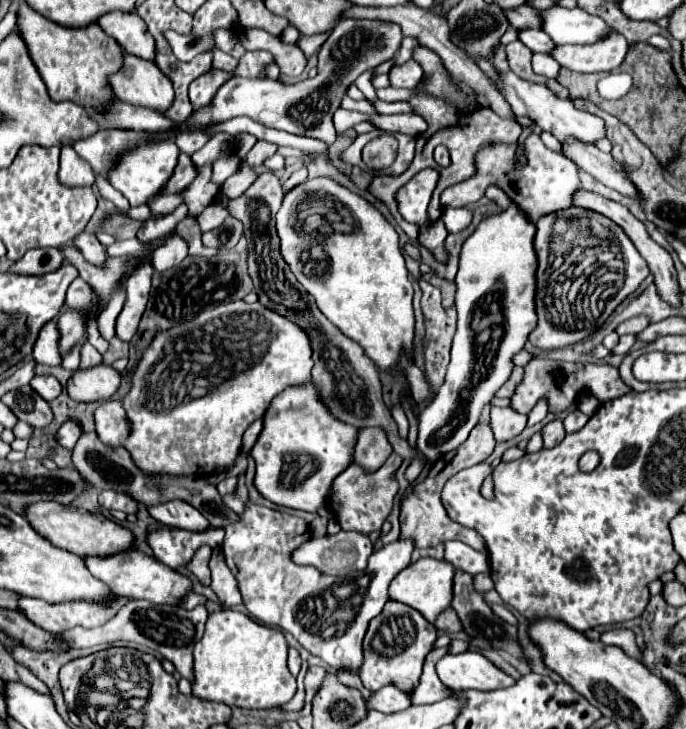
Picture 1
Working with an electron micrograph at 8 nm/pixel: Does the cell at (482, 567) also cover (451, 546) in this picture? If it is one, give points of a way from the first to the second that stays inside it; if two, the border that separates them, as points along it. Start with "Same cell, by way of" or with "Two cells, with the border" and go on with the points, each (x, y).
Same cell, by way of (478, 560)

